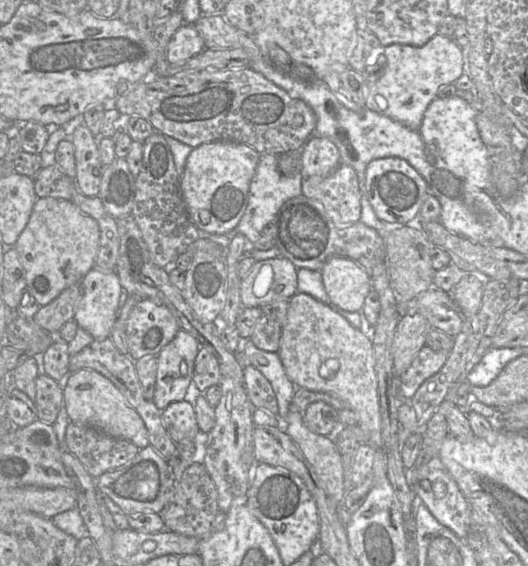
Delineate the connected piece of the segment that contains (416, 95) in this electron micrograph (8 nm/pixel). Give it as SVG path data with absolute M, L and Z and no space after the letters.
M436 34L423 46L391 44L384 48L384 53L387 57L387 65L384 74L374 84L368 85L366 108L389 117L409 129L418 130L423 115L429 104L437 97L438 90L445 85L453 84L466 72L462 48L450 37Z

